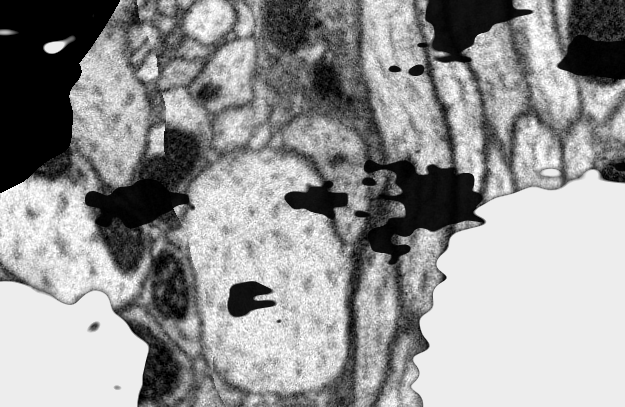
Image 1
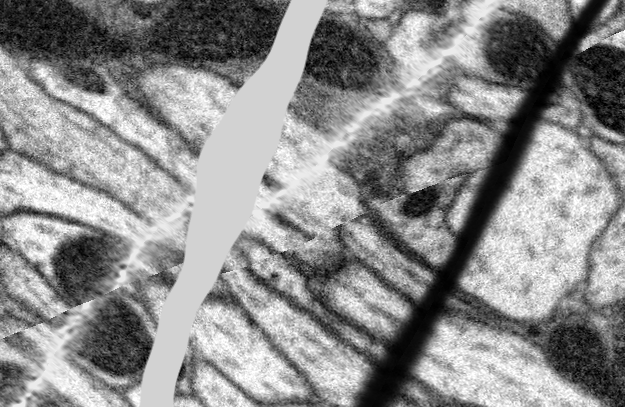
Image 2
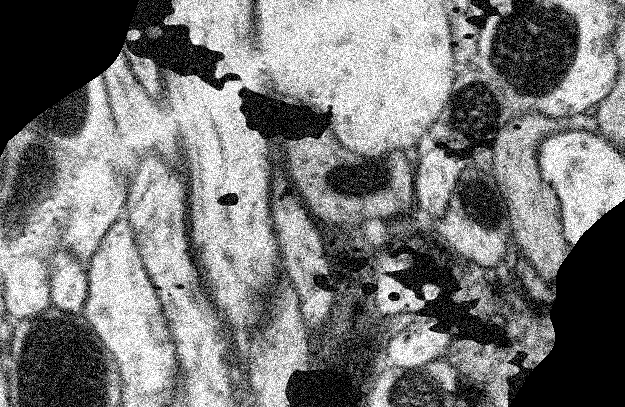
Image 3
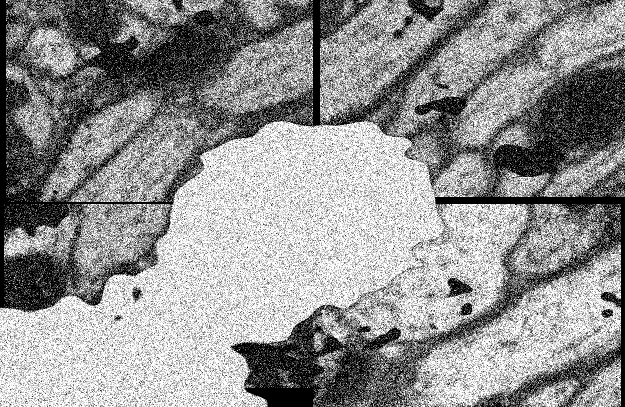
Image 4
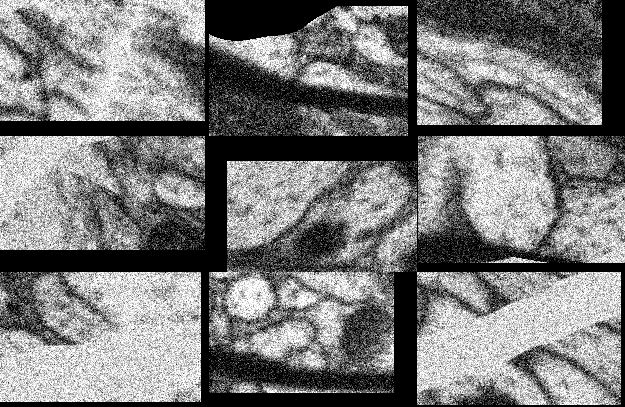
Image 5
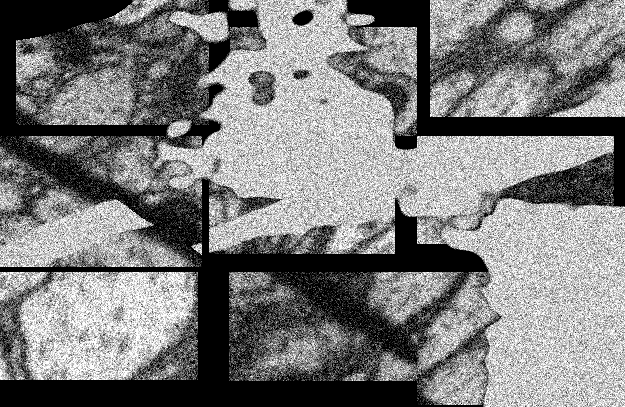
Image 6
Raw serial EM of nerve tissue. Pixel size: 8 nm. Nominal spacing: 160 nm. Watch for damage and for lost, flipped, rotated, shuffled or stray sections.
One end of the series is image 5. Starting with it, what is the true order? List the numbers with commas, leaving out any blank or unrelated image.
5, 1, 2, 3, 4, 6

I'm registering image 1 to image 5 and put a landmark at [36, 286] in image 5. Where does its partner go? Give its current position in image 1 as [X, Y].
[329, 119]

